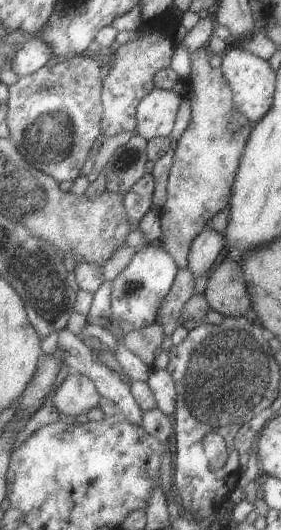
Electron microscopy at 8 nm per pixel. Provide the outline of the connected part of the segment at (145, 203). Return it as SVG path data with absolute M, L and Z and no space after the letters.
M144 174L123 195L123 206L127 215L129 229L138 229L138 222L150 207L154 189L152 174Z

